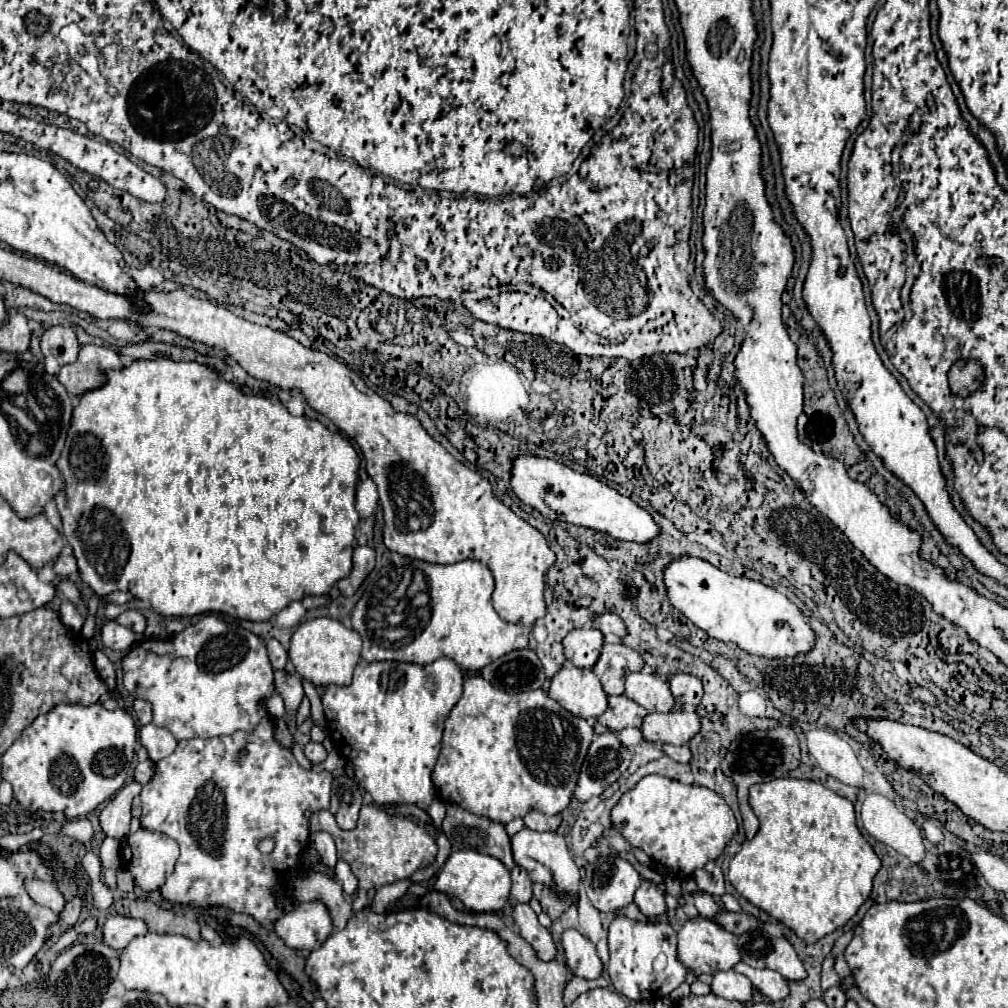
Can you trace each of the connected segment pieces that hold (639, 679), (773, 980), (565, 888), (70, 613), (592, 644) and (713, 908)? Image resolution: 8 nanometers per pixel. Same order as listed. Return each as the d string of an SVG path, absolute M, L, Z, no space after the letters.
M629 673L625 681L625 695L649 713L667 713L675 707L675 697L669 691L667 679L649 673Z
M739 961L733 969L737 973L743 973L745 977L749 977L751 983L753 983L753 987L757 991L761 991L771 1001L779 1001L779 999L785 999L789 995L789 983L777 971L771 971L771 969L753 969L753 967L745 965L743 961Z
M523 827L519 833L515 833L511 837L511 849L513 849L513 859L515 859L517 865L527 865L525 863L527 859L533 859L533 861L545 865L553 875L555 891L559 891L559 895L563 895L563 899L571 899L573 903L577 901L581 875L579 875L579 869L577 869L575 861L569 855L567 843L561 835L557 835L557 833L539 833L539 831L531 831L531 829Z
M63 601L63 603L61 603L59 617L61 617L63 625L67 625L69 629L73 629L73 631L81 631L81 627L83 627L83 617L77 613L75 605L71 605L69 601Z
M581 627L573 629L563 639L563 649L567 661L571 661L575 667L593 667L601 655L603 647L603 633L593 627Z
M699 893L693 899L695 899L695 907L697 907L697 911L701 915L711 915L713 917L713 915L717 915L717 913L723 911L723 907L719 903L715 903L713 897L707 895L707 893Z

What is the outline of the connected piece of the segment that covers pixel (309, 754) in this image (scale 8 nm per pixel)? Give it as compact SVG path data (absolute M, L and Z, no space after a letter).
M307 743L305 745L305 757L313 763L313 765L317 765L317 763L323 763L325 761L325 757L327 757L327 751L323 749L323 745L321 743Z

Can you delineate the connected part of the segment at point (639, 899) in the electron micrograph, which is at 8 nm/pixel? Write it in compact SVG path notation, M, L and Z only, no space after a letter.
M643 881L641 883L641 887L635 891L635 901L633 903L639 907L639 911L645 917L659 917L667 909L663 891L651 881Z

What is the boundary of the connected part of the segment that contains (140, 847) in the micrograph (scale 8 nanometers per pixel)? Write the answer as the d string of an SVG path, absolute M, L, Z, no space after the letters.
M139 829L121 843L123 867L135 877L135 885L149 893L163 887L179 857L179 845L163 833Z

